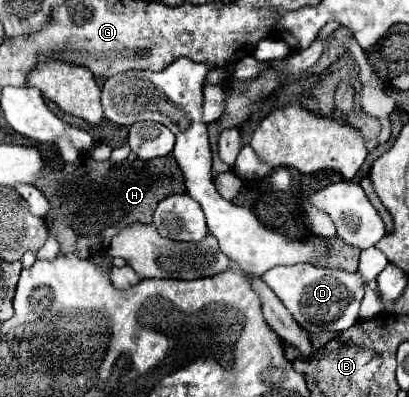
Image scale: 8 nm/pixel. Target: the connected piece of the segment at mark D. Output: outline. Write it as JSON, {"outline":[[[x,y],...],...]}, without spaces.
{"outline":[[[312,264],[276,266],[268,270],[262,280],[284,302],[296,322],[308,332],[344,332],[358,322],[358,308],[364,296],[362,276],[358,272],[344,272],[332,268],[318,268]]]}

